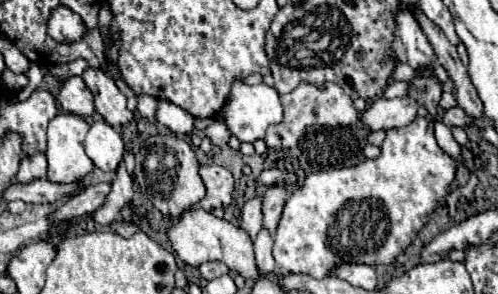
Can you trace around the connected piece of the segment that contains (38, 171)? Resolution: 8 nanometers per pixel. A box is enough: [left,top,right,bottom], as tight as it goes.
[17,152,47,182]

